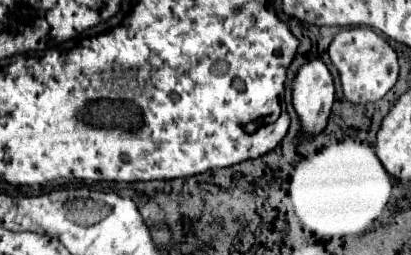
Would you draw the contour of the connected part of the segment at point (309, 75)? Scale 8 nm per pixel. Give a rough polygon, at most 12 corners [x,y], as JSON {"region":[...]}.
{"region":[[320,61],[304,63],[292,105],[306,137],[326,127],[334,81]]}

